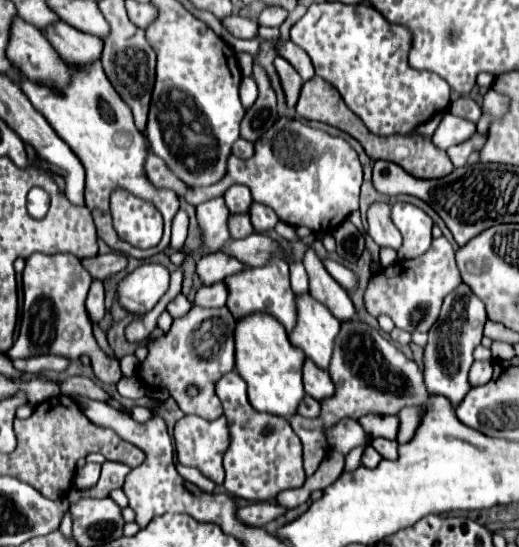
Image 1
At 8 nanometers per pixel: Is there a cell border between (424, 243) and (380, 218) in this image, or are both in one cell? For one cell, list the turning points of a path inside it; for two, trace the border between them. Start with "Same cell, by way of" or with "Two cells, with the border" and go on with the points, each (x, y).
Two cells, with the border (391, 206), (392, 222), (396, 225), (396, 228), (400, 231), (400, 234), (402, 235), (402, 243), (400, 249), (397, 251)

